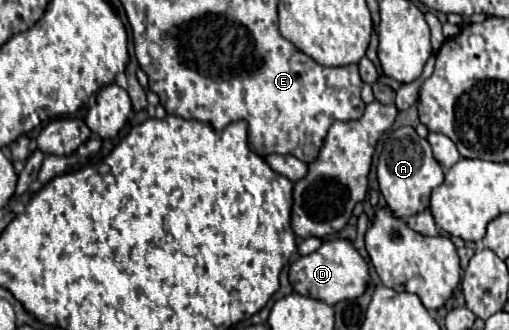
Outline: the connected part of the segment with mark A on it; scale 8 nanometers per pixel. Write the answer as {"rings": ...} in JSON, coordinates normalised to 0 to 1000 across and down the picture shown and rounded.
{"rings":[[[790,382],[762,406],[743,491],[743,558],[758,624],[778,661],[802,661],[841,636],[845,582],[872,552],[872,515],[849,473],[837,418],[825,418],[813,388]]]}

